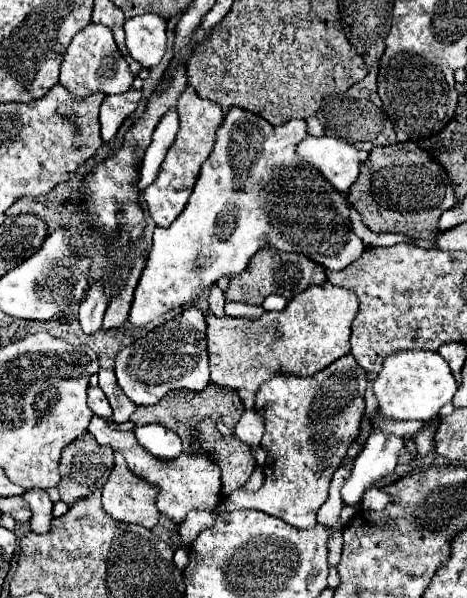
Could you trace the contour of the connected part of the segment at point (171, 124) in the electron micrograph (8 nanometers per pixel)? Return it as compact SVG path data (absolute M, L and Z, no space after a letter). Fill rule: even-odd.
M177 110L167 112L155 132L153 132L153 142L145 152L143 158L143 166L141 166L141 180L139 180L139 190L143 192L151 182L155 180L159 173L159 168L163 162L171 144L175 141L176 134L179 129L179 118Z

